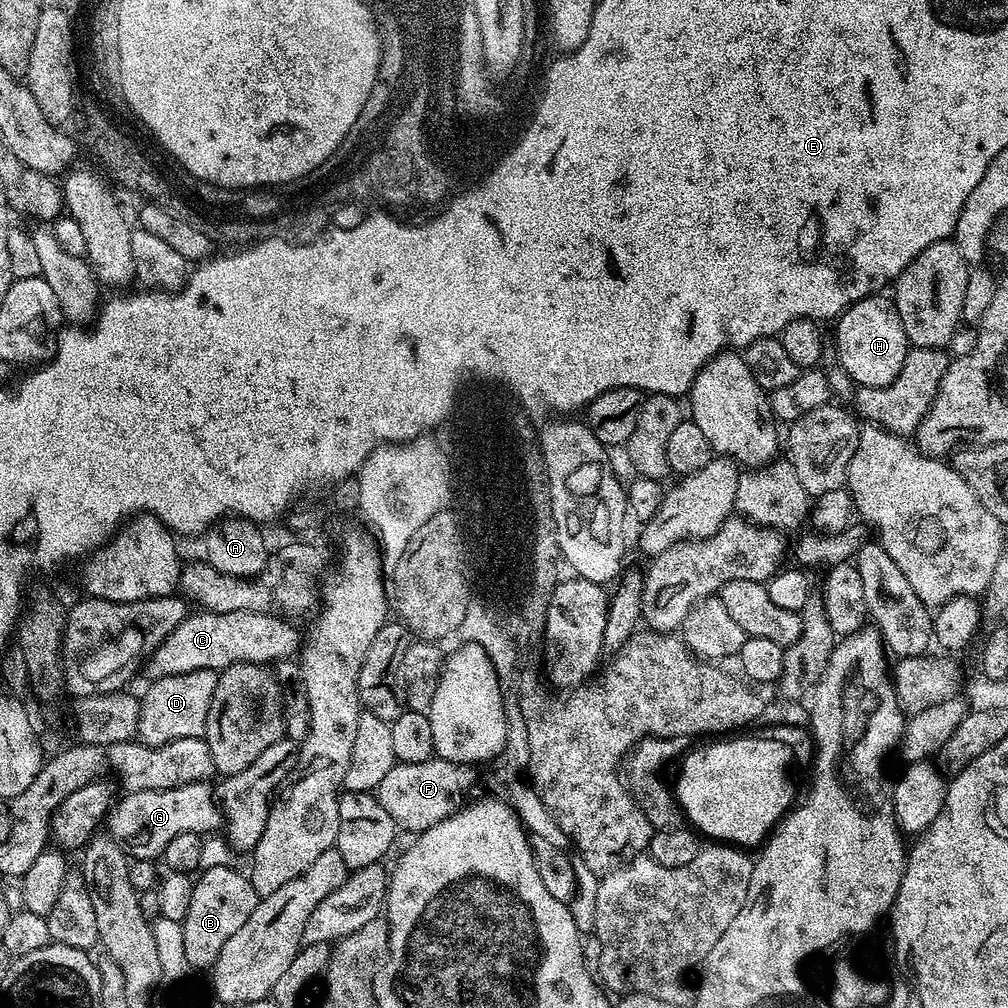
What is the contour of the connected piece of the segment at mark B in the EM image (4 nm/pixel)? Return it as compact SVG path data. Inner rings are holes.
M224 864L207 868L195 877L190 908L183 920L183 945L191 967L196 970L211 969L218 954L222 954L222 946L226 946L226 942L246 923L246 918L254 914L258 899L251 879L245 873L243 876Z

